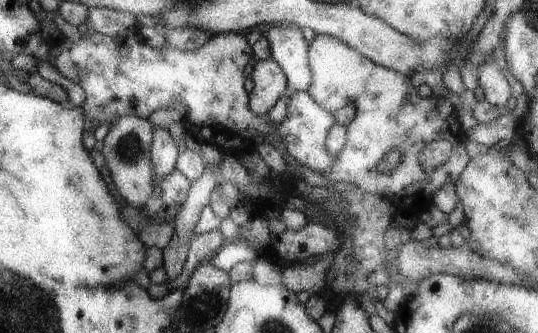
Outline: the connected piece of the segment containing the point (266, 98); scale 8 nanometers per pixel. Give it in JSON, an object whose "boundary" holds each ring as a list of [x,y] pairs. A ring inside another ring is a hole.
{"boundary":[[[272,59],[252,61],[247,73],[253,81],[247,108],[253,116],[265,117],[277,100],[288,92],[285,76]]]}

